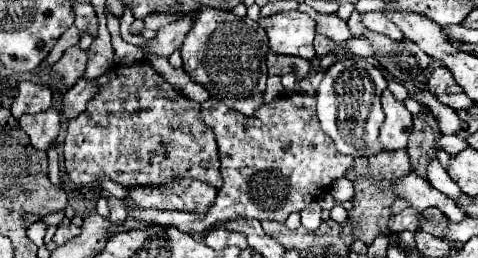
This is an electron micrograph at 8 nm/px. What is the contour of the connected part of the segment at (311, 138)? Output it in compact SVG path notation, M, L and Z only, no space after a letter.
M302 93L284 95L278 97L278 101L262 105L254 117L244 117L210 97L202 103L202 117L216 135L222 161L220 171L224 185L218 191L216 203L202 217L198 217L198 213L168 209L128 209L130 217L144 223L174 225L188 235L208 231L216 223L232 219L270 219L284 223L290 213L302 211L316 201L354 165L354 157L338 153L334 141L320 129L314 97Z

